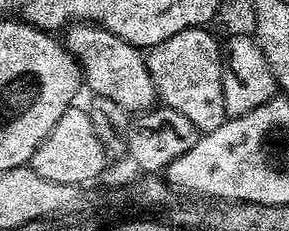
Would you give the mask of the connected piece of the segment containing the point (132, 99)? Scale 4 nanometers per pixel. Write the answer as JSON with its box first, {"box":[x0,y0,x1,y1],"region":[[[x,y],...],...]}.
{"box":[61,21,156,115],"region":[[[86,21],[68,25],[61,40],[71,52],[78,72],[79,69],[83,72],[82,84],[87,84],[94,96],[113,99],[113,103],[117,103],[117,107],[121,107],[129,115],[145,113],[156,104],[155,84],[149,75],[147,58],[141,52],[140,46],[131,45],[99,25],[92,25]]]}

